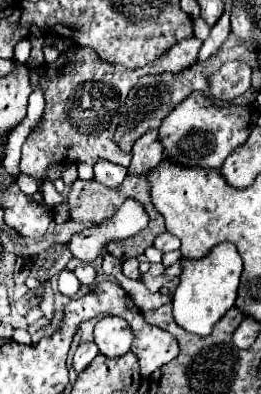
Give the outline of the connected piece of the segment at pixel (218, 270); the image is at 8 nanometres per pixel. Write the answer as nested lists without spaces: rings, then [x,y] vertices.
[[[220,242],[206,254],[206,258],[200,258],[200,260],[182,258],[180,268],[182,268],[180,284],[172,300],[176,324],[192,334],[206,336],[212,332],[212,326],[236,302],[236,290],[238,290],[240,274],[242,274],[242,258],[232,242]]]

